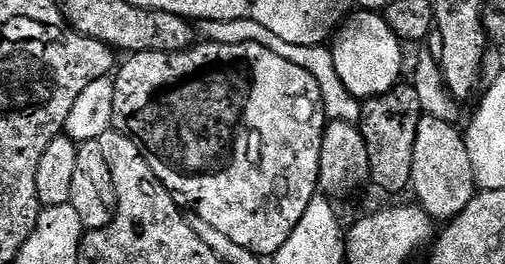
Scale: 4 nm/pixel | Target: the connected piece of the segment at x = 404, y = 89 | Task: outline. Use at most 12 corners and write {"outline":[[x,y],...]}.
{"outline":[[413,84],[362,102],[370,182],[409,191],[424,117]]}

